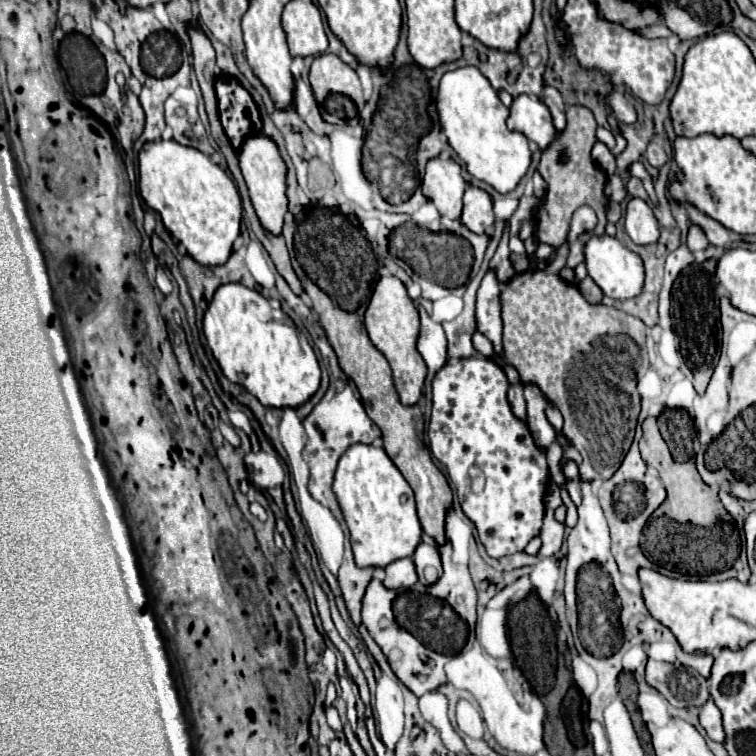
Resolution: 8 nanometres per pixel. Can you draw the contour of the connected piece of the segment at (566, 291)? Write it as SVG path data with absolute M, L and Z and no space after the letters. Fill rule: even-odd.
M556 251L556 259L544 269L530 269L514 275L502 287L502 345L508 363L518 371L524 385L536 385L546 399L556 405L564 417L562 433L580 451L580 479L610 479L622 465L640 413L640 395L636 389L636 365L642 363L646 325L616 307L592 305L572 283L564 283L558 271L564 267L566 251Z

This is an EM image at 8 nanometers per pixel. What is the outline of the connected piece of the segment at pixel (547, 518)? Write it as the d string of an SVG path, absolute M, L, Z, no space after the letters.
M550 509L544 513L544 525L540 529L540 539L542 539L542 547L538 553L540 557L552 557L562 547L564 525L554 519L554 511L550 511Z

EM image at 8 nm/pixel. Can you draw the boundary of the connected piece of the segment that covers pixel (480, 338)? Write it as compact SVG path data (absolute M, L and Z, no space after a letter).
M474 331L474 335L472 335L472 345L474 345L474 349L476 349L480 355L484 355L484 357L492 357L492 355L494 355L492 343L490 343L480 331Z

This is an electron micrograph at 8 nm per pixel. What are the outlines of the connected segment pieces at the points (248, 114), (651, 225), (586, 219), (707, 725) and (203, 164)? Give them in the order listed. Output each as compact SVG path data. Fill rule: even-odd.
M234 77L218 79L216 95L218 95L218 111L222 127L232 147L238 151L244 139L258 135L262 131L258 107L252 95Z
M642 199L628 201L626 207L626 233L636 245L656 243L660 237L660 225L652 207Z
M580 207L574 217L572 217L572 229L570 229L570 239L576 239L584 231L592 231L596 225L596 213L590 207Z
M708 699L708 701L700 707L700 725L704 727L704 731L708 733L708 737L710 737L712 741L718 741L718 743L724 741L722 715L720 715L720 709L716 707L716 703L712 703L712 699Z
M150 141L144 143L138 155L138 189L144 203L158 211L164 227L176 237L188 251L188 255L200 265L214 267L224 265L232 251L232 243L240 235L240 219L242 219L242 201L234 181L210 161L208 155L194 147L184 147L176 141Z

